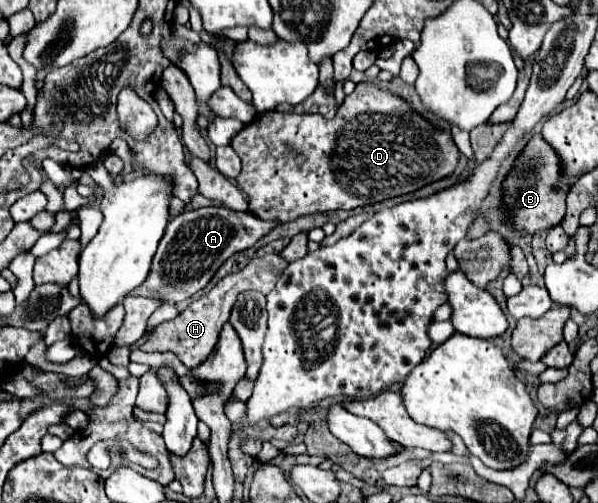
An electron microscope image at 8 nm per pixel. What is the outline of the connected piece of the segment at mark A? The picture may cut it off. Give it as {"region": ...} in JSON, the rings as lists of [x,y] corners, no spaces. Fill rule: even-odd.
{"region":[[[204,207],[184,211],[170,221],[170,229],[166,229],[154,255],[150,275],[130,295],[150,297],[162,303],[184,301],[202,291],[228,257],[252,247],[276,225],[278,223],[274,221],[260,221],[252,213],[236,213],[228,207]]]}

